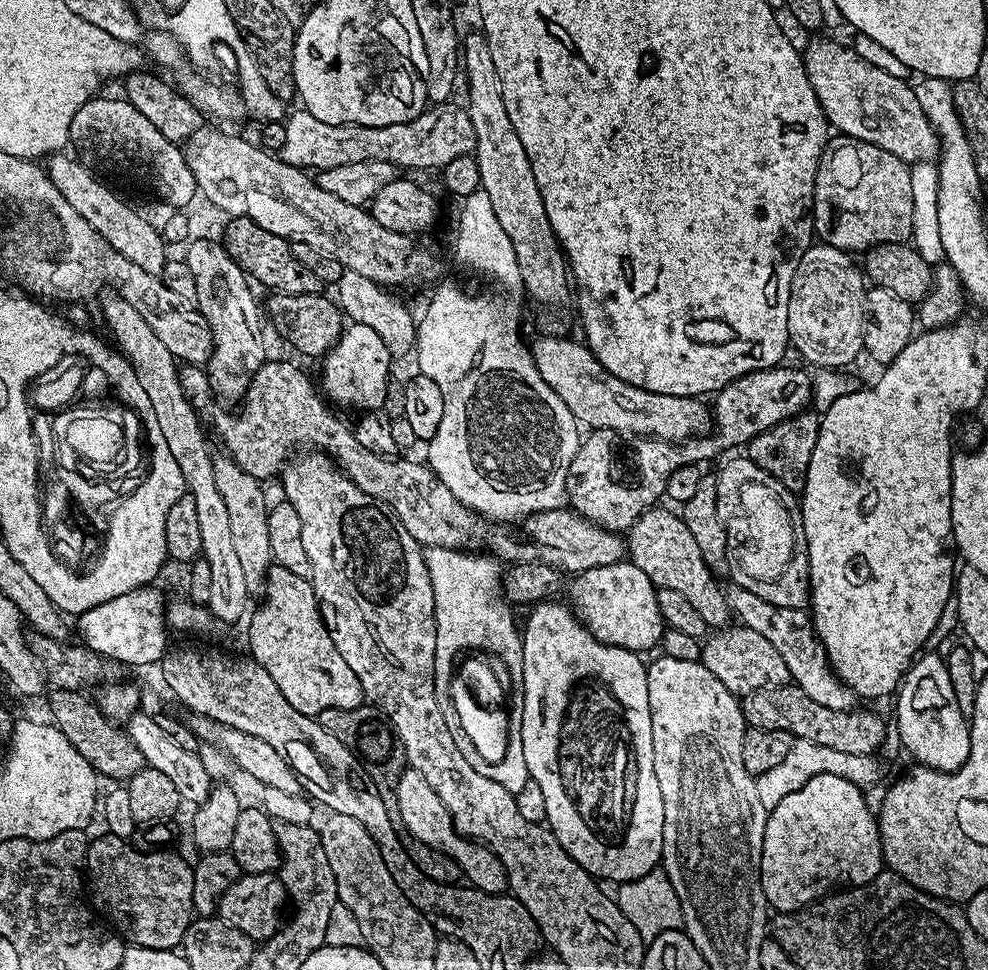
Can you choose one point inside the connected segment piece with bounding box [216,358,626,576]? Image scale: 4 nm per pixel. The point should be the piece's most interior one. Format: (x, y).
(282, 411)

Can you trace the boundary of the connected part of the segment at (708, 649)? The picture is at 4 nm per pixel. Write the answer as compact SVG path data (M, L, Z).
M725 626L713 631L702 644L702 662L726 690L730 690L738 698L748 696L763 688L783 688L790 677L786 670L786 662L782 662L778 650L767 638L755 630L743 626Z

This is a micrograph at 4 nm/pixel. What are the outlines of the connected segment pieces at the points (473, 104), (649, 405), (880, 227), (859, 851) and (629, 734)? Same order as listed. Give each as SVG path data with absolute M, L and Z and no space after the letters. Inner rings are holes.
M483 31L463 33L462 76L468 79L466 111L474 126L474 155L478 162L480 186L486 190L486 194L490 194L494 214L498 214L498 223L502 230L506 230L510 242L514 242L520 284L534 303L544 308L560 308L570 300L568 261L546 218L546 206L542 206L542 194L538 190L538 182L534 182L534 170L530 166L530 158L526 158L526 146L522 146L518 130L514 130L510 114L506 114L502 78L498 78L498 66L494 66L490 42L484 37Z
M540 336L531 341L530 351L538 372L550 390L566 402L570 414L589 429L614 430L629 436L653 436L656 440L679 442L703 436L713 427L714 416L704 405L703 399L695 396L675 396L665 392L642 390L622 378L614 378L602 362L579 339L567 340L564 336Z
M836 134L825 143L824 153L818 157L816 166L816 185L814 186L814 194L812 195L812 222L814 232L823 243L836 247L842 252L849 254L863 254L869 248L878 246L879 244L903 244L911 241L912 238L912 219L914 218L914 190L910 186L910 167L903 160L899 160L894 154L890 154L890 150L882 150L882 146L874 146L870 142L862 142L853 136Z
M818 774L770 809L760 851L760 881L769 909L777 913L797 912L833 890L870 882L885 867L878 816L868 809L864 796L854 782L838 778L838 774Z
M540 602L531 609L528 621L522 624L522 682L524 700L520 704L520 729L522 730L522 755L526 758L526 770L529 777L542 786L542 795L546 800L547 827L558 838L562 850L582 866L592 876L604 880L637 880L647 872L653 871L661 863L664 854L662 826L664 825L664 807L662 790L654 774L654 742L652 741L652 715L650 714L650 694L648 693L648 670L637 653L619 648L613 644L604 644L596 640L594 634L576 619L576 613L567 603Z

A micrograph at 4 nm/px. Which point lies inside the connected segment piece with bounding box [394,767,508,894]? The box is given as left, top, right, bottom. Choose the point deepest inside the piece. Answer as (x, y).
(421, 811)

